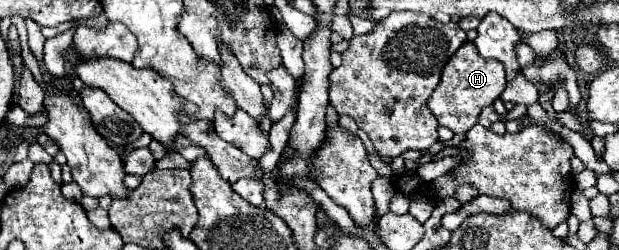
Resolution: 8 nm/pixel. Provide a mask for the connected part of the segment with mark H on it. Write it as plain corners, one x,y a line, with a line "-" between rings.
464,42
458,52
448,60
442,70
442,80
428,100
430,112
436,116
440,126
450,128
454,134
464,134
478,122
482,108
490,106
506,88
506,74
502,62
494,58
482,58
474,42

